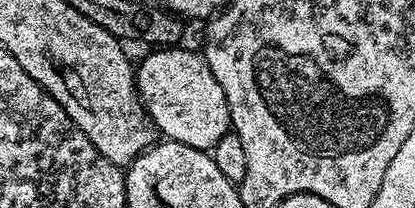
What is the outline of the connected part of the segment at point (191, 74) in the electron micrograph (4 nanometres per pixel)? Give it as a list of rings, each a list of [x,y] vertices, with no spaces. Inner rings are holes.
[[[184,45],[152,49],[134,71],[136,93],[151,126],[165,140],[199,151],[211,152],[216,142],[230,131],[228,103],[222,89],[204,64],[203,54],[187,51]]]

